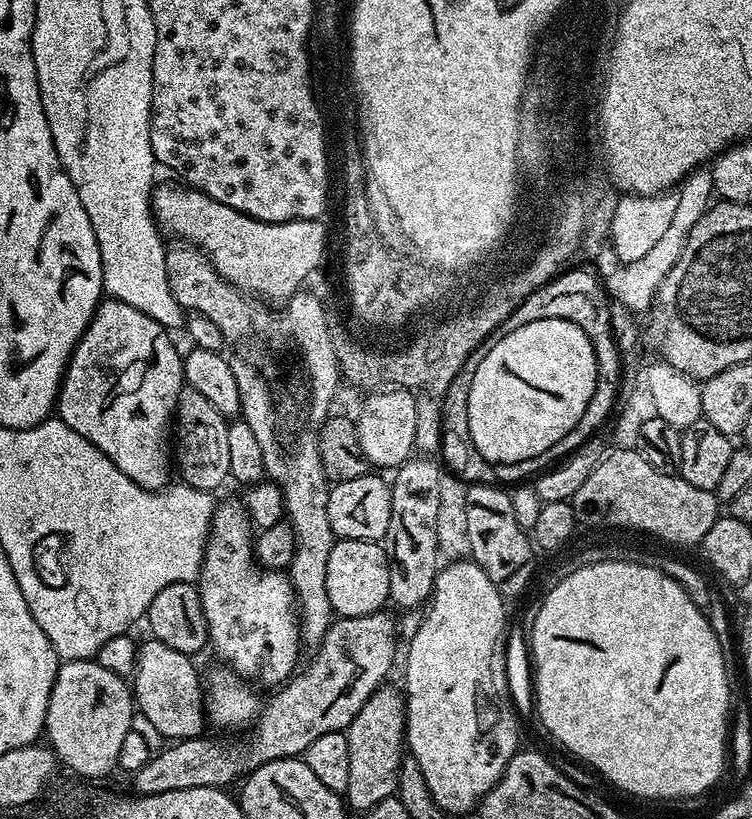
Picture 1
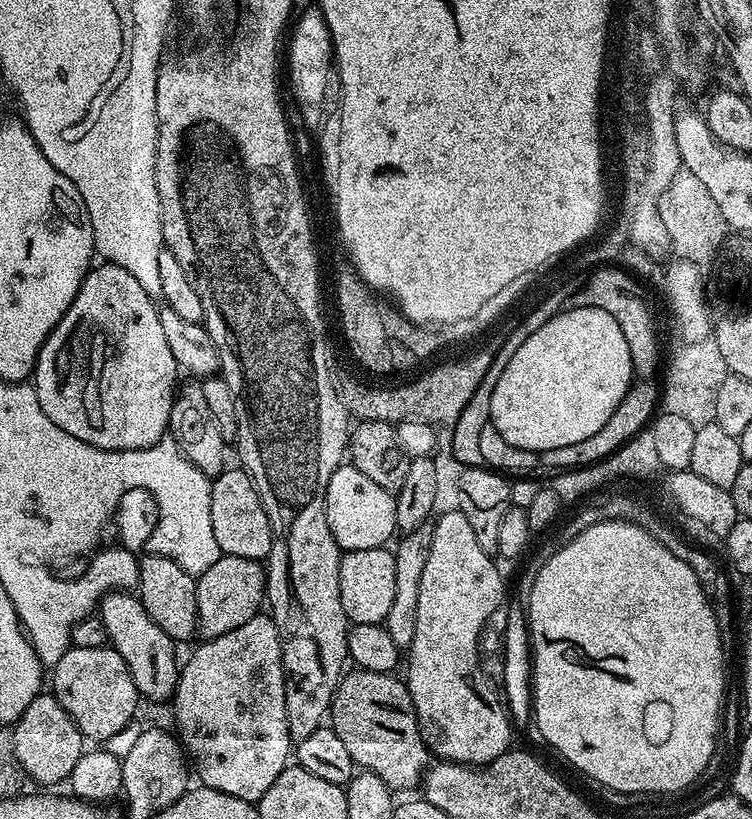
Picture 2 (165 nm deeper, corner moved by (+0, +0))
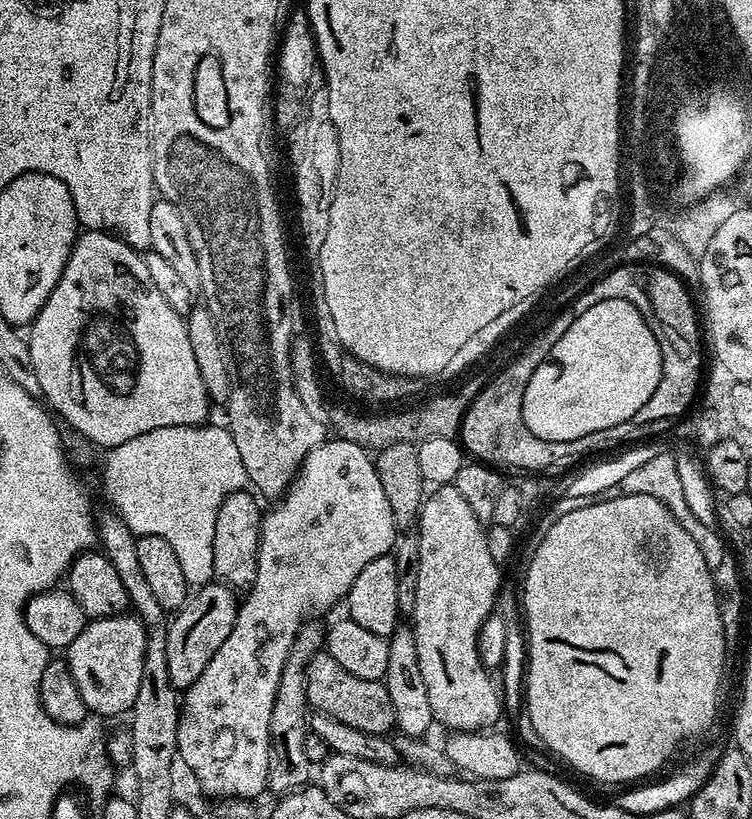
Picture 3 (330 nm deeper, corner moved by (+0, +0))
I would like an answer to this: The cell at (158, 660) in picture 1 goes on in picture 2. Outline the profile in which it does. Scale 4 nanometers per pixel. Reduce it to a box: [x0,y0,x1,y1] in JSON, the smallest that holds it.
[98,590,180,700]

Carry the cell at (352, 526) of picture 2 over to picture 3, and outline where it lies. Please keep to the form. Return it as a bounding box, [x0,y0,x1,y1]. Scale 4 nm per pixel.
[177,438,398,800]

